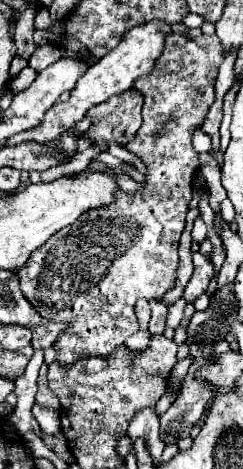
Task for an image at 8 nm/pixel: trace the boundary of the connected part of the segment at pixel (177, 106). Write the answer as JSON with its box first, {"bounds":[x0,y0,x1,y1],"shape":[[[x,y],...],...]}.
{"bounds":[16,33,224,365],"shape":[[[180,33],[168,35],[168,43],[164,45],[160,63],[156,63],[156,71],[152,71],[148,79],[136,79],[134,87],[134,91],[144,97],[144,123],[132,143],[126,143],[126,149],[140,157],[146,165],[142,191],[136,197],[120,197],[120,193],[116,193],[114,203],[108,207],[86,211],[76,223],[52,235],[52,239],[48,239],[44,247],[38,247],[30,255],[28,263],[16,271],[20,289],[30,305],[44,319],[66,323],[66,329],[54,343],[60,351],[56,353],[56,361],[60,365],[74,365],[80,357],[108,357],[124,343],[128,335],[140,329],[138,319],[134,317],[134,303],[138,299],[162,297],[174,287],[178,269],[178,241],[184,229],[188,201],[192,199],[192,179],[200,167],[198,153],[192,149],[192,135],[202,127],[208,109],[214,103],[214,79],[222,59],[224,53],[220,41],[216,41],[216,35],[200,35],[194,41],[188,41]]]}

